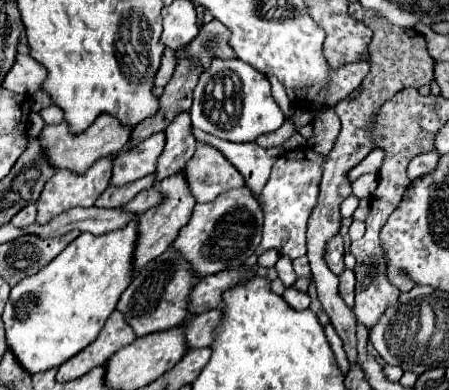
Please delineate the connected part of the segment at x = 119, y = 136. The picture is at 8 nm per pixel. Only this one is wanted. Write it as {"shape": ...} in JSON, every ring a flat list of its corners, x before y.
{"shape":[[105,113,105,115,99,115,93,121,93,125,87,127,83,133,73,133,67,123,59,123,59,125,45,125,41,135,43,135,43,147,47,147,49,159,51,159,51,163,55,163,57,169,69,169,69,171,75,171,75,173,83,173,99,157,119,153,129,141,131,127,123,125,117,117]]}

